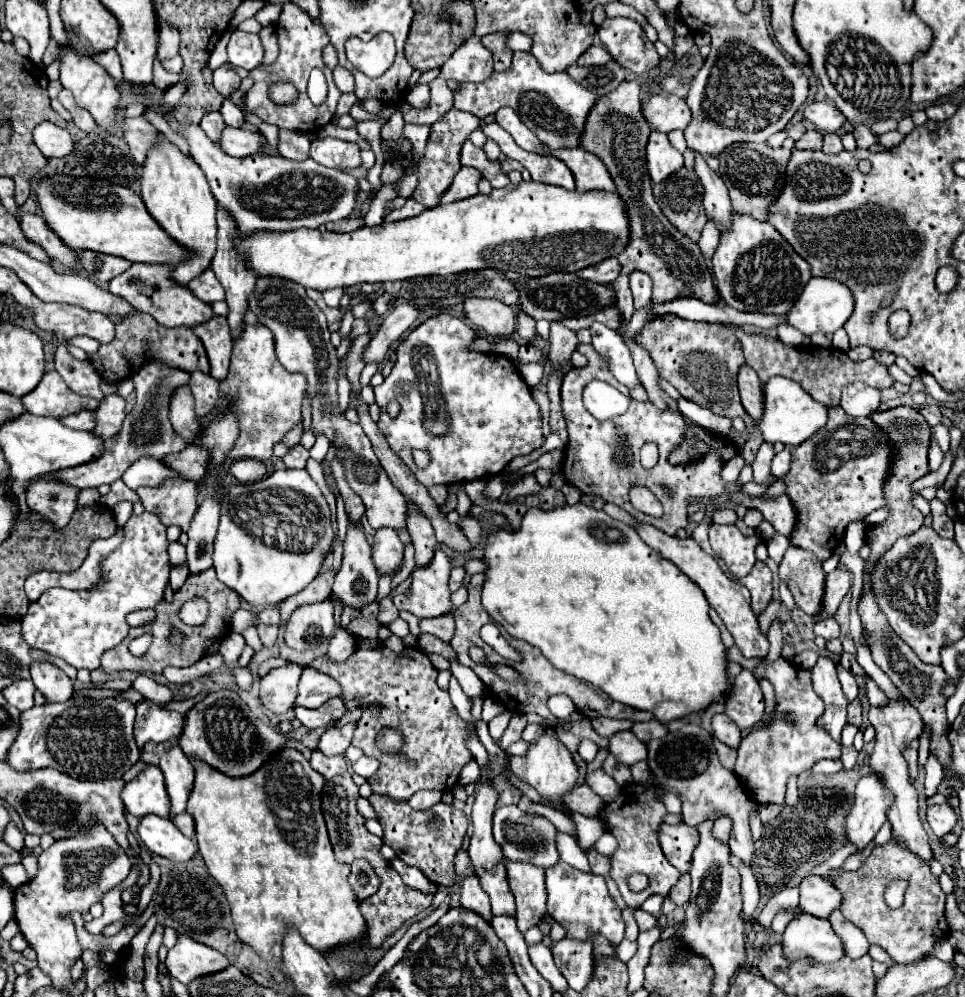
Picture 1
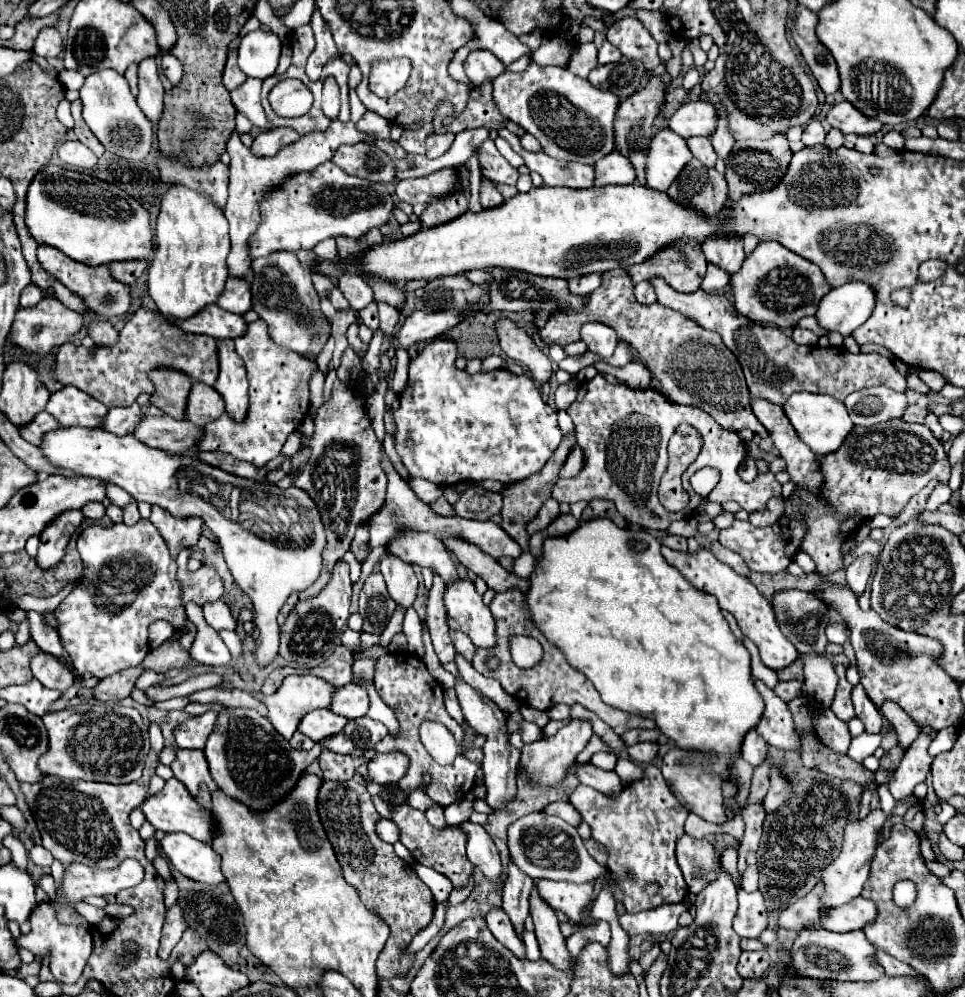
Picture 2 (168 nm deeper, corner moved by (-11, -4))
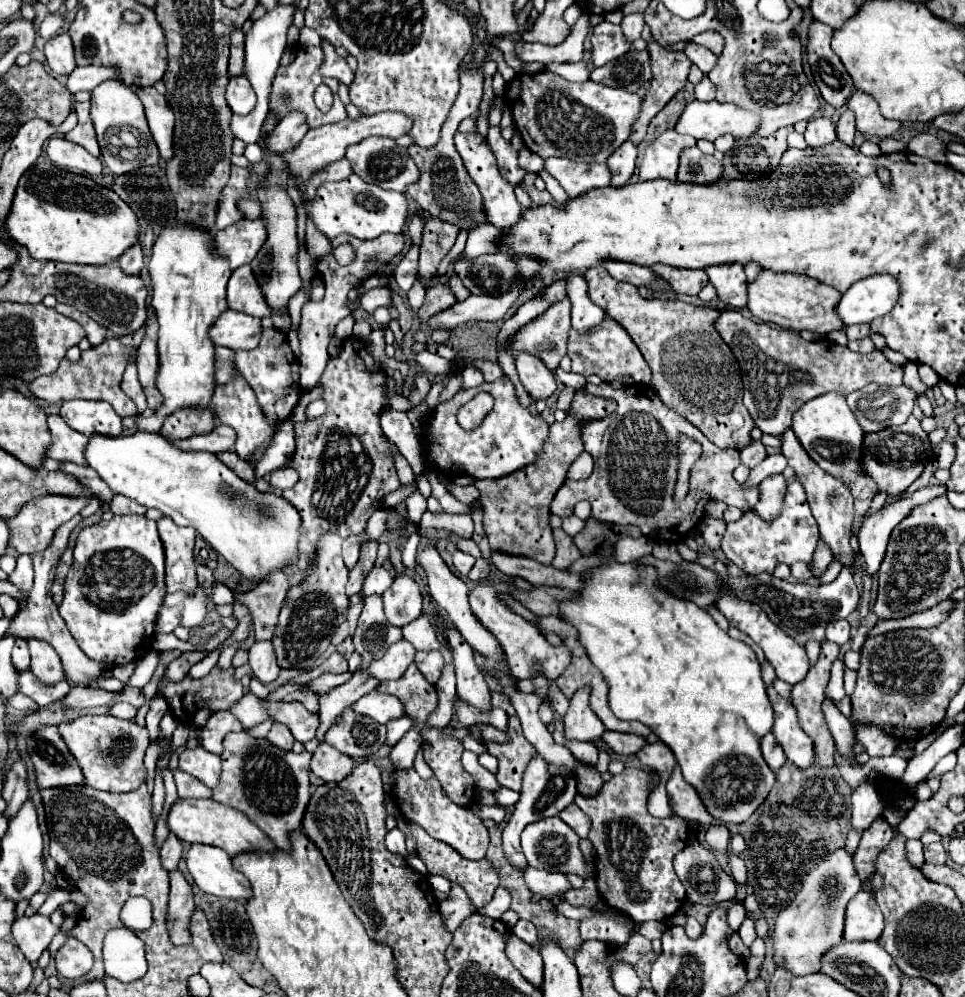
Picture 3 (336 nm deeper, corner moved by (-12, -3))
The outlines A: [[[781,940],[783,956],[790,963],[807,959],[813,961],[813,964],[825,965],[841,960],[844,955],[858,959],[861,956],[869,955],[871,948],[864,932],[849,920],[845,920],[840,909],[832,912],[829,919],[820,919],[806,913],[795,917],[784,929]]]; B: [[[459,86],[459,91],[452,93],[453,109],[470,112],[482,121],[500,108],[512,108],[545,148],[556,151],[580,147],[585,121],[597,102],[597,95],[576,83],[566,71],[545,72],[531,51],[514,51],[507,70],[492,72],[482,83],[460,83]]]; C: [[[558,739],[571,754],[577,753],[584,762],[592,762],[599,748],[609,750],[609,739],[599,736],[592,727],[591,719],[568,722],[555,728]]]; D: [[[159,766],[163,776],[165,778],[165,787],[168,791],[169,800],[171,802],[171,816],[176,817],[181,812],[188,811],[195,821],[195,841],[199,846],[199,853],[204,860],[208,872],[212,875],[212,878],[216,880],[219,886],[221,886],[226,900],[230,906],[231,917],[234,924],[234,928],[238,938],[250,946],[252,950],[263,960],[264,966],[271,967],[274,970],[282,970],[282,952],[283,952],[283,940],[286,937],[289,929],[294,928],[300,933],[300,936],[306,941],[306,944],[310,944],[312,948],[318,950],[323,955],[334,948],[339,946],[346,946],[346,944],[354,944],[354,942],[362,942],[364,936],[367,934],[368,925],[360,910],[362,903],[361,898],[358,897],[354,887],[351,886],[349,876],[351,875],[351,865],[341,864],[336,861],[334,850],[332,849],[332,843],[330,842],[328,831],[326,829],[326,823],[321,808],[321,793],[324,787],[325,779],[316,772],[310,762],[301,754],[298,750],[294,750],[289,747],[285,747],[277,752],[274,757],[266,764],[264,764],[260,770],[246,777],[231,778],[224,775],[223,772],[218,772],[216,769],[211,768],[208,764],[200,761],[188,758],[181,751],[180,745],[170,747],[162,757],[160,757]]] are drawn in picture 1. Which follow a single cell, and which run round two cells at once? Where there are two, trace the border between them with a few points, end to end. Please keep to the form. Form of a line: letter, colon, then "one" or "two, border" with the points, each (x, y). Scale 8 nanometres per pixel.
A: two, border (829, 919), (831, 927), (841, 940), (845, 954)
B: one
C: two, border (599, 747), (593, 741), (585, 738), (578, 745), (577, 752)
D: two, border (191, 759), (194, 769), (194, 781), (186, 802), (187, 810)

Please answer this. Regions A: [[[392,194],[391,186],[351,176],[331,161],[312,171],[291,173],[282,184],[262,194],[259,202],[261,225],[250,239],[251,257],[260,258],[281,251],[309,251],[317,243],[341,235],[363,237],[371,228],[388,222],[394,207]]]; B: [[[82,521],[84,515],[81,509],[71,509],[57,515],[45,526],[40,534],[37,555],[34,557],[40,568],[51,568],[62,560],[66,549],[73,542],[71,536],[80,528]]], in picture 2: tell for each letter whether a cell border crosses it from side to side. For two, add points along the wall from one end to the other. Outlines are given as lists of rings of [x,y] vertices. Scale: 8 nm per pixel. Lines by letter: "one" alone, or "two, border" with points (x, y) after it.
A: one
B: one

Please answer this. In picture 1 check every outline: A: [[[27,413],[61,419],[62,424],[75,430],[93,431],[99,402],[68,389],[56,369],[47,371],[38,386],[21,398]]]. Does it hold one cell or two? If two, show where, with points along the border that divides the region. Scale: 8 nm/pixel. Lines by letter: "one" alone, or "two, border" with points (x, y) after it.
A: two, border (94, 411), (92, 409), (80, 409), (61, 419)

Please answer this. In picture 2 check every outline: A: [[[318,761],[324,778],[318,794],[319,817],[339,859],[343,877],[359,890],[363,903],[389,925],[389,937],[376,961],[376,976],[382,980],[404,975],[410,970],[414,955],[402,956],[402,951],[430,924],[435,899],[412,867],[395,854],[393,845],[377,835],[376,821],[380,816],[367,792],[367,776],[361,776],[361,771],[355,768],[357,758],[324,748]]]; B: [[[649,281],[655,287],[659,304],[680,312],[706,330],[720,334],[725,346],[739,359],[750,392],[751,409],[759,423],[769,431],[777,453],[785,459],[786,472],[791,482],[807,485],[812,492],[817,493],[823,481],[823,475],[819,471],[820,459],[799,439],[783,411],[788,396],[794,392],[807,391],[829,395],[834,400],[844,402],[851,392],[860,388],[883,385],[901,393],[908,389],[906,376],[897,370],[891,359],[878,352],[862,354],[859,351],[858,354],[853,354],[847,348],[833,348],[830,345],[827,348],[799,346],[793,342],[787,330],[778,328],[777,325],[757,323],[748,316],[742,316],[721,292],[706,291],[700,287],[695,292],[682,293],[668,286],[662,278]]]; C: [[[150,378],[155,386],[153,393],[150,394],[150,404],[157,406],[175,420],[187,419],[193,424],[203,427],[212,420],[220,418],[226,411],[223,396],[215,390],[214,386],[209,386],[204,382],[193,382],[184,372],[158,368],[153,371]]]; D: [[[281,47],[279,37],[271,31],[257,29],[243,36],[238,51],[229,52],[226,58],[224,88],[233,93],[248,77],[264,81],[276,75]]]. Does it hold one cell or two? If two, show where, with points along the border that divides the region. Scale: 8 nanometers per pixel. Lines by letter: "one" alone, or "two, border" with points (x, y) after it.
A: two, border (357, 770), (349, 779), (342, 781), (324, 780)
B: two, border (750, 399), (754, 396), (765, 397), (781, 407)
C: two, border (193, 382), (186, 401), (186, 418)
D: two, border (238, 51), (238, 68), (247, 77)

